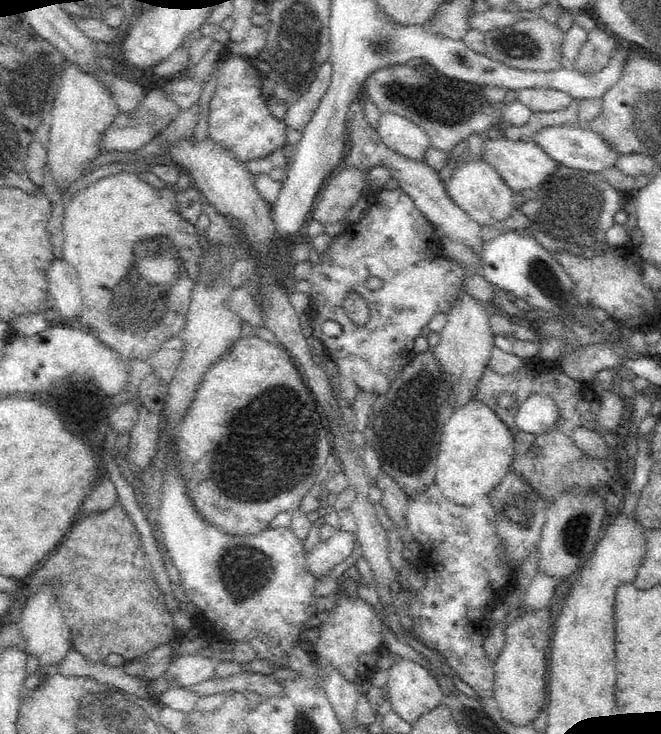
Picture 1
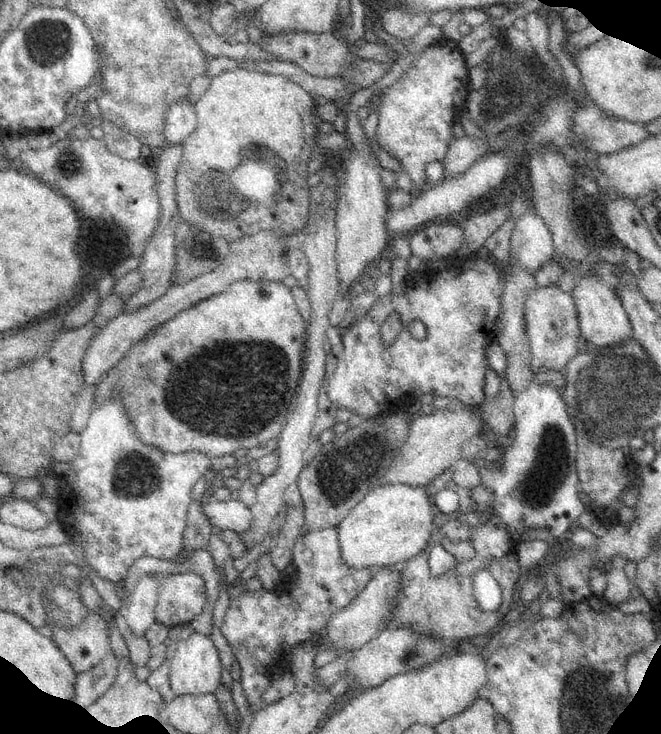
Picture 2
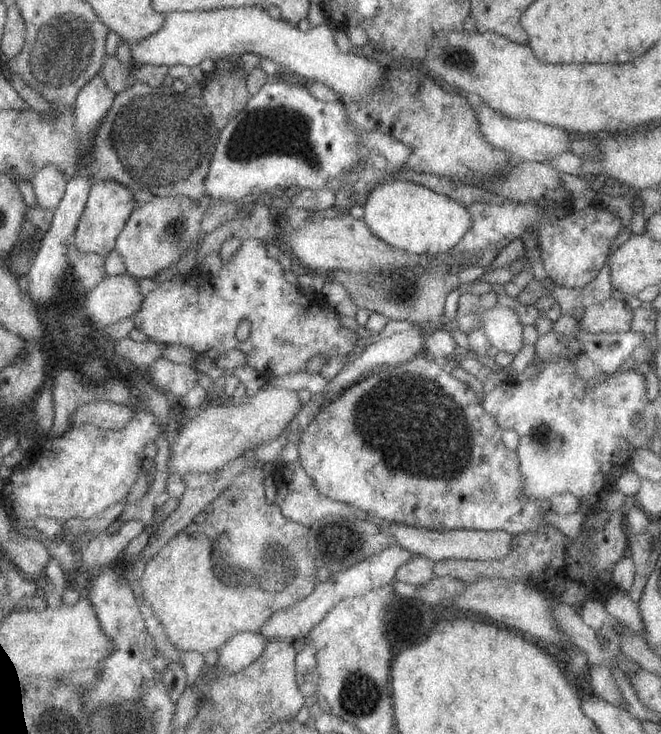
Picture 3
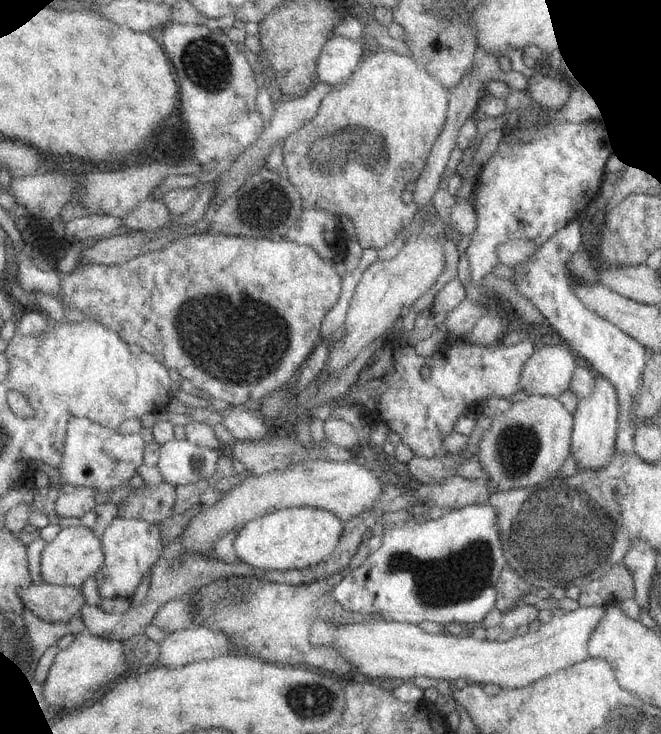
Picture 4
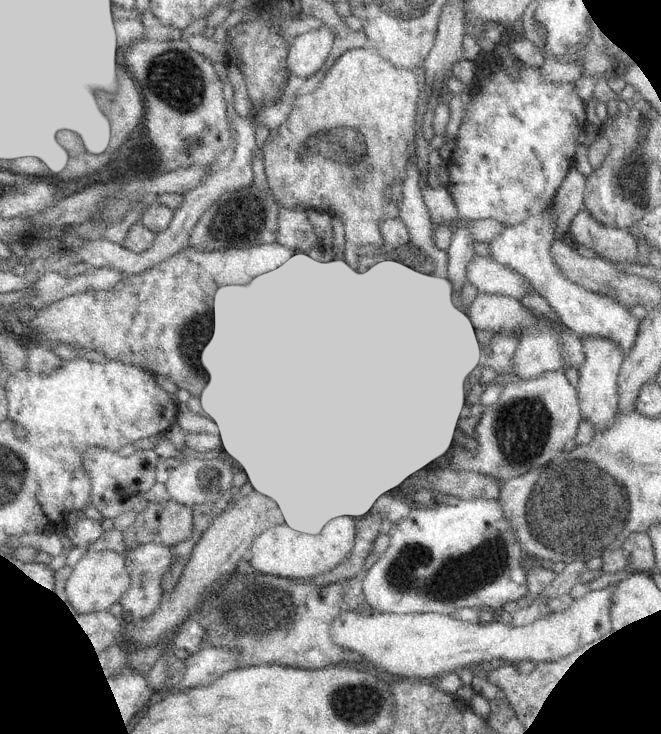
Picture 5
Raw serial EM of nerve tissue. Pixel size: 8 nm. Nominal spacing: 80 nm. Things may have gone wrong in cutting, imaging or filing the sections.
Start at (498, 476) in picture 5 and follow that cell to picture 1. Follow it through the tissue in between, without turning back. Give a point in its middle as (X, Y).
(477, 189)

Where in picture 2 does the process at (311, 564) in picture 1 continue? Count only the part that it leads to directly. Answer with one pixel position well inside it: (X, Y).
(236, 516)

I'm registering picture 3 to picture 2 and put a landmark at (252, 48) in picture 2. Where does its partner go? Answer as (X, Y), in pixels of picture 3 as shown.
(149, 641)

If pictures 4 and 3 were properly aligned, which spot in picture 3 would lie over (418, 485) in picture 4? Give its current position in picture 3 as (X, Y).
(282, 228)

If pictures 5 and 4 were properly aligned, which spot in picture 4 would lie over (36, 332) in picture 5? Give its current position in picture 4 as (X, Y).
(41, 300)

